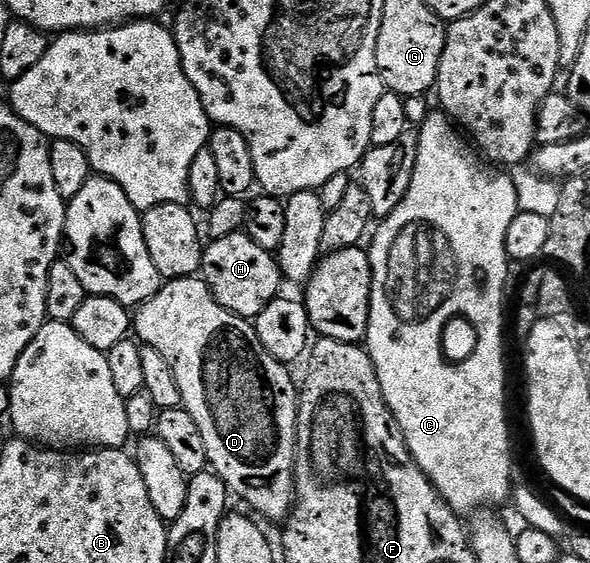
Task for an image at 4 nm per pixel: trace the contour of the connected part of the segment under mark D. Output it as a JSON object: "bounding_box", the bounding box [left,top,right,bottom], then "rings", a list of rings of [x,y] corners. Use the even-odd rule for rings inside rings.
{"bounding_box":[133,276,300,521],"rings":[[[186,276],[180,280],[166,281],[160,287],[157,295],[149,298],[145,303],[138,305],[137,311],[133,316],[133,332],[146,347],[157,350],[157,354],[161,354],[161,358],[165,358],[165,362],[169,362],[169,366],[177,378],[177,386],[181,386],[182,407],[186,408],[188,414],[193,418],[193,422],[197,422],[197,430],[201,430],[201,438],[205,438],[205,450],[207,451],[207,463],[210,471],[214,472],[216,476],[221,477],[227,483],[228,489],[234,495],[236,492],[252,508],[252,510],[250,509],[252,513],[260,512],[267,520],[286,521],[293,507],[295,478],[292,470],[294,469],[297,455],[297,445],[300,443],[299,392],[297,391],[296,381],[294,384],[291,381],[290,374],[287,373],[290,372],[288,365],[282,364],[277,358],[273,358],[269,354],[269,350],[265,350],[265,346],[261,346],[261,338],[257,338],[255,325],[252,321],[245,320],[242,316],[225,310],[225,306],[221,306],[213,298],[213,294],[204,280],[195,276]]]}

